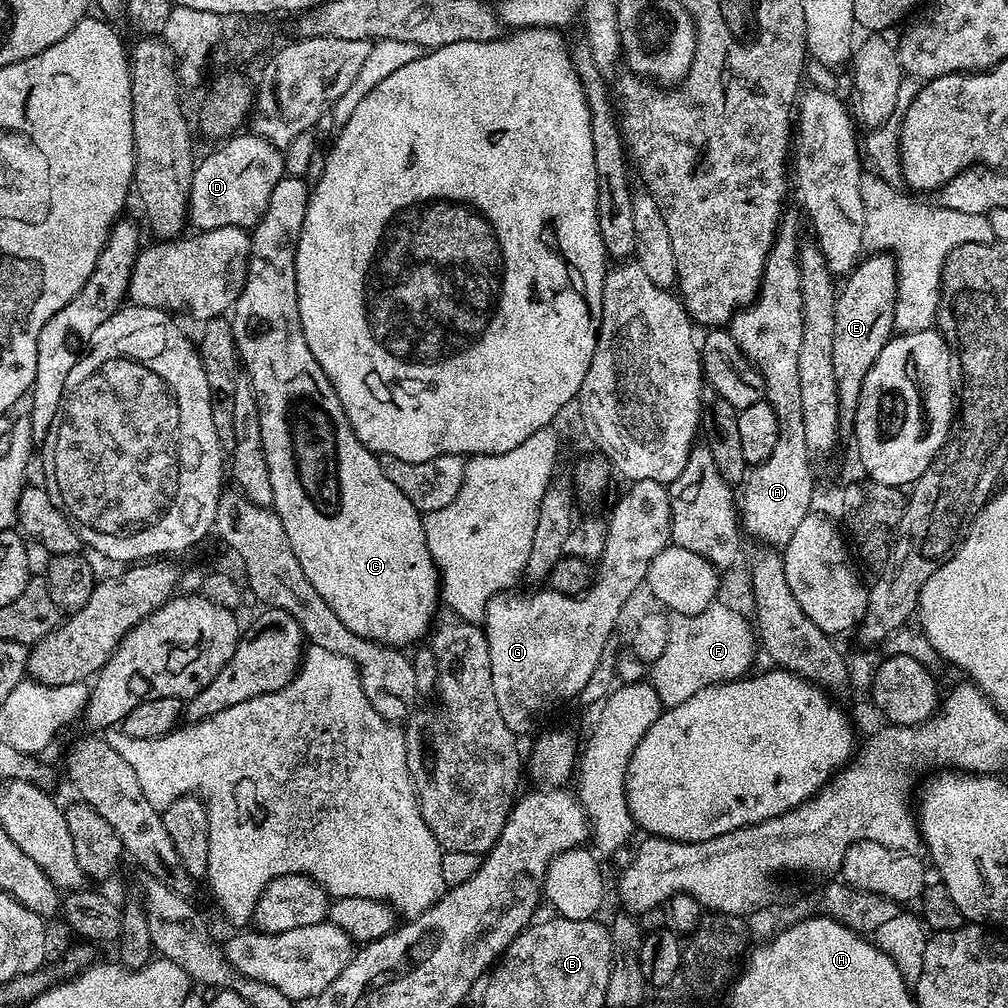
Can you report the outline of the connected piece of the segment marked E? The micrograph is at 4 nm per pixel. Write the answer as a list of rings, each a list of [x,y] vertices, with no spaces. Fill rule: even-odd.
[[[886,252],[865,255],[848,273],[843,284],[844,289],[841,287],[835,293],[833,366],[839,392],[840,419],[847,422],[853,419],[862,382],[866,382],[870,366],[874,366],[878,354],[882,354],[886,342],[894,335],[896,257]]]

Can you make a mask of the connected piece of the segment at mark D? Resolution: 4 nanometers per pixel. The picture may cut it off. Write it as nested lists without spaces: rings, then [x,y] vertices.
[[[237,134],[229,136],[205,160],[201,159],[194,170],[194,178],[188,203],[188,219],[191,227],[196,230],[205,228],[221,228],[234,226],[235,228],[253,229],[262,218],[266,206],[270,202],[270,194],[274,194],[274,186],[286,174],[284,171],[284,153],[269,140],[255,134]]]

